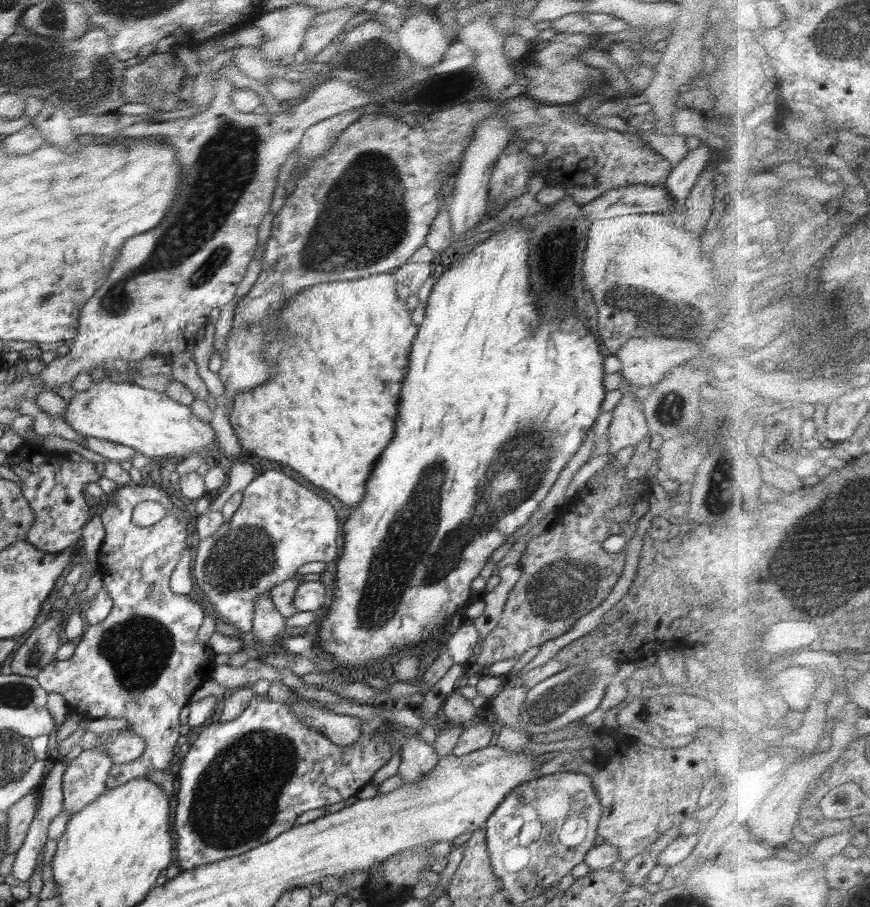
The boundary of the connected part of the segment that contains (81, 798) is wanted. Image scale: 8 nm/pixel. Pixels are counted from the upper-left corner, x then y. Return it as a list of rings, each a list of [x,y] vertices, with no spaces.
[[[95,744],[91,750],[83,750],[69,762],[62,777],[64,810],[77,814],[106,792],[106,782],[113,766],[112,758],[101,744]]]

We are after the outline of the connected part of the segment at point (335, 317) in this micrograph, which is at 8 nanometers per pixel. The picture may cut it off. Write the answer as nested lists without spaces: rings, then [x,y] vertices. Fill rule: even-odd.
[[[392,272],[366,276],[359,280],[342,280],[314,284],[284,302],[283,308],[277,312],[278,322],[267,331],[266,347],[262,355],[268,363],[274,365],[274,374],[266,384],[250,388],[246,392],[238,392],[232,400],[232,412],[229,414],[229,423],[232,425],[240,444],[251,454],[256,454],[266,460],[274,460],[290,466],[300,476],[310,481],[313,485],[324,488],[326,492],[340,499],[346,506],[352,507],[362,502],[366,494],[366,482],[371,476],[372,468],[384,448],[394,438],[394,420],[398,416],[398,394],[402,388],[402,380],[408,372],[408,357],[413,341],[417,336],[419,326],[412,321],[411,310],[406,306],[406,299],[402,300],[396,292],[396,280]]]

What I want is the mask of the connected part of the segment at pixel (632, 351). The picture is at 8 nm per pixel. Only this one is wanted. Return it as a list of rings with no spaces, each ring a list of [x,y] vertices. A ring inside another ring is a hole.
[[[660,334],[660,336],[636,336],[626,342],[622,349],[615,355],[620,359],[621,369],[619,372],[623,378],[632,386],[653,388],[660,380],[666,378],[666,374],[678,366],[685,364],[688,359],[698,356],[701,352],[701,341],[699,340],[683,340],[669,338],[668,335]]]

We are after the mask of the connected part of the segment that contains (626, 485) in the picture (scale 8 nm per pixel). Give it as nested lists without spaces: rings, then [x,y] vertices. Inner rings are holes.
[[[609,456],[609,461],[603,469],[606,481],[598,488],[594,488],[592,492],[584,490],[582,496],[585,496],[586,499],[580,506],[574,509],[568,507],[568,510],[560,508],[557,511],[557,519],[542,534],[534,536],[526,544],[518,562],[522,574],[514,588],[508,592],[508,600],[500,613],[498,624],[480,642],[480,652],[476,654],[475,670],[484,671],[494,662],[516,658],[534,646],[542,646],[544,642],[570,632],[576,624],[576,620],[600,606],[612,592],[614,584],[618,582],[624,569],[626,552],[623,549],[616,553],[609,553],[603,549],[602,543],[612,534],[620,534],[620,536],[625,536],[626,540],[630,540],[636,533],[639,520],[650,508],[648,478],[626,480],[625,470],[616,471],[615,467],[613,468],[614,463],[618,464],[616,456]],[[622,504],[632,506],[632,515],[626,521],[616,522],[606,515],[614,506],[622,506]]]

